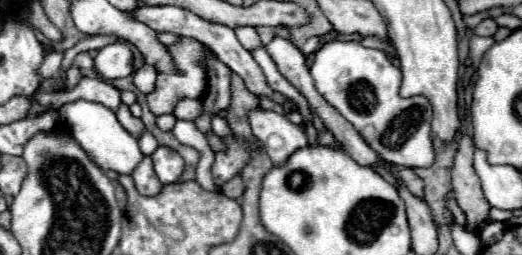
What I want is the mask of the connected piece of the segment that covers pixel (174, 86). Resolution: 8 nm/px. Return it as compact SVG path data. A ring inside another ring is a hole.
M180 38L174 46L168 48L168 52L172 54L172 58L176 60L176 68L180 74L158 74L158 82L156 82L156 90L152 94L148 94L148 106L152 110L152 114L162 116L162 114L172 114L174 106L178 104L180 98L200 98L206 90L208 78L204 68L200 66L200 62L208 56L212 56L212 52L200 44L194 38Z

